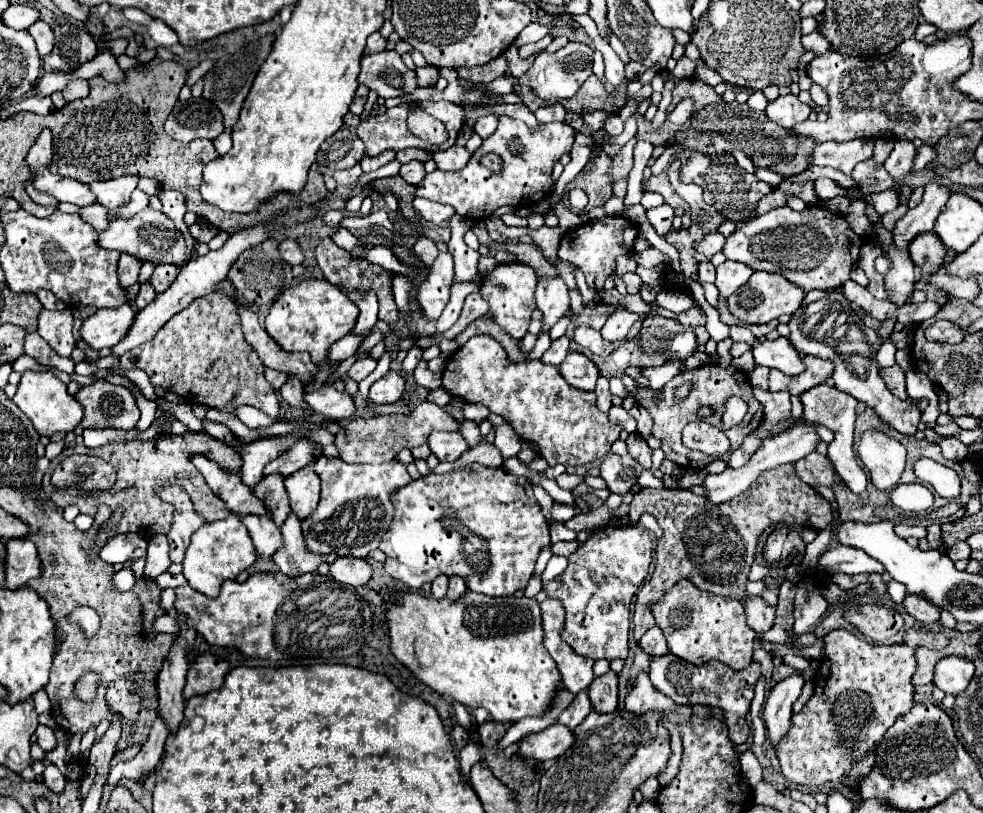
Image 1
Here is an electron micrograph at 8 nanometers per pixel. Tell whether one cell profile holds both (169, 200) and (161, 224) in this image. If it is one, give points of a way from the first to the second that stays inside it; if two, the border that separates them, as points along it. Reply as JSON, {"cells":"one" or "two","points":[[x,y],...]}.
{"cells":"two","points":[[161,211],[172,220],[177,229],[182,231],[186,239],[188,257],[192,254],[192,248],[194,248],[194,242],[196,241]]}

